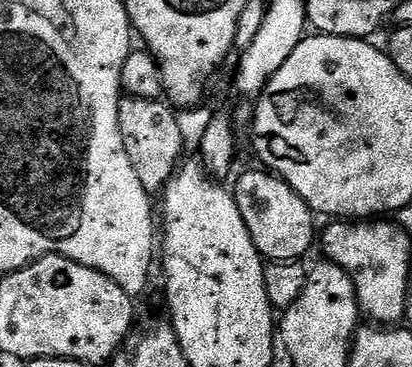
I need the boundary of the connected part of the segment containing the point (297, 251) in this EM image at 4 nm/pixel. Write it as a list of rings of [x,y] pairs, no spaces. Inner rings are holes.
[[[259,171],[260,173],[244,173],[236,181],[236,189],[231,190],[231,195],[233,199],[238,203],[238,211],[242,211],[242,219],[246,223],[246,231],[250,231],[250,239],[254,239],[254,247],[259,251],[261,257],[264,258],[265,262],[269,261],[298,261],[307,258],[307,253],[311,251],[312,245],[314,249],[314,242],[318,237],[318,225],[316,225],[312,220],[314,220],[314,214],[311,209],[309,209],[307,203],[299,197],[292,188],[290,188],[281,177],[277,177],[275,173],[271,171]]]

